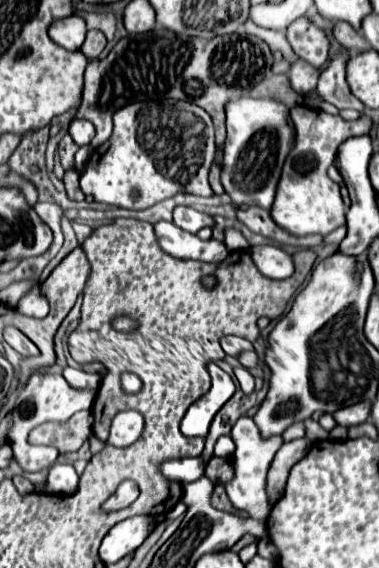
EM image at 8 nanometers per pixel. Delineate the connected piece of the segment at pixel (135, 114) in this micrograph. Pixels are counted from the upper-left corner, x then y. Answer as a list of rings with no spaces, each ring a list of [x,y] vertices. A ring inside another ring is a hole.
[[[163,99],[157,103],[137,101],[113,113],[113,133],[109,141],[97,147],[91,153],[89,161],[85,163],[85,169],[81,173],[81,189],[85,196],[92,195],[97,202],[131,210],[142,210],[142,205],[155,205],[177,193],[193,193],[209,197],[211,187],[207,175],[213,159],[215,159],[215,133],[207,111],[203,111],[195,103],[177,99]],[[135,189],[139,191],[139,197],[133,197]]]

